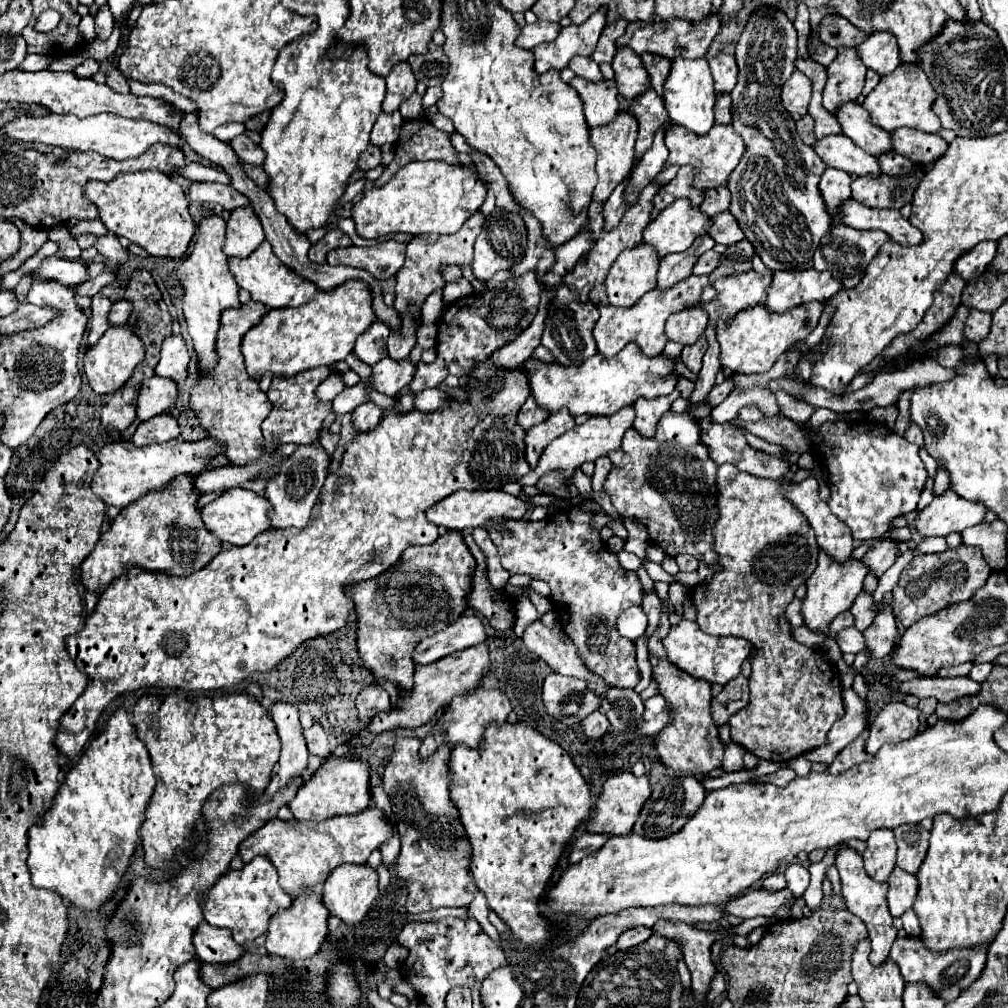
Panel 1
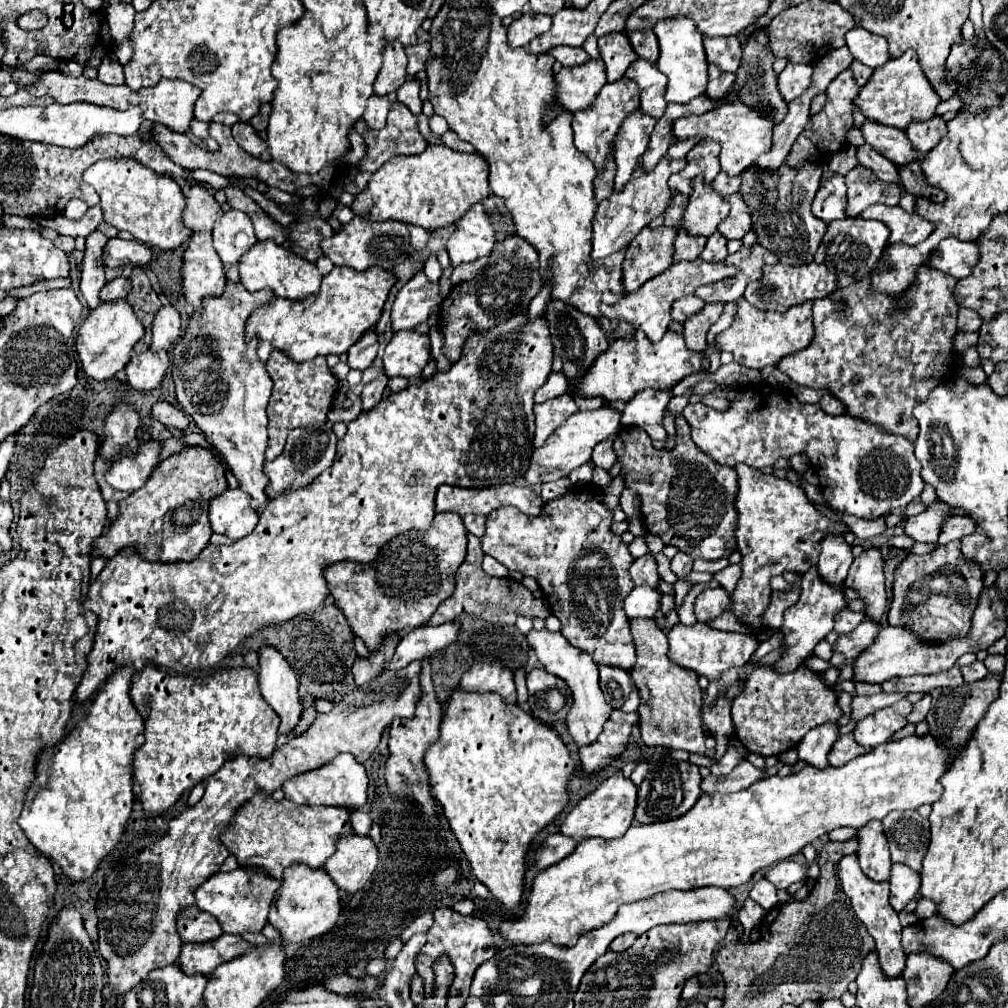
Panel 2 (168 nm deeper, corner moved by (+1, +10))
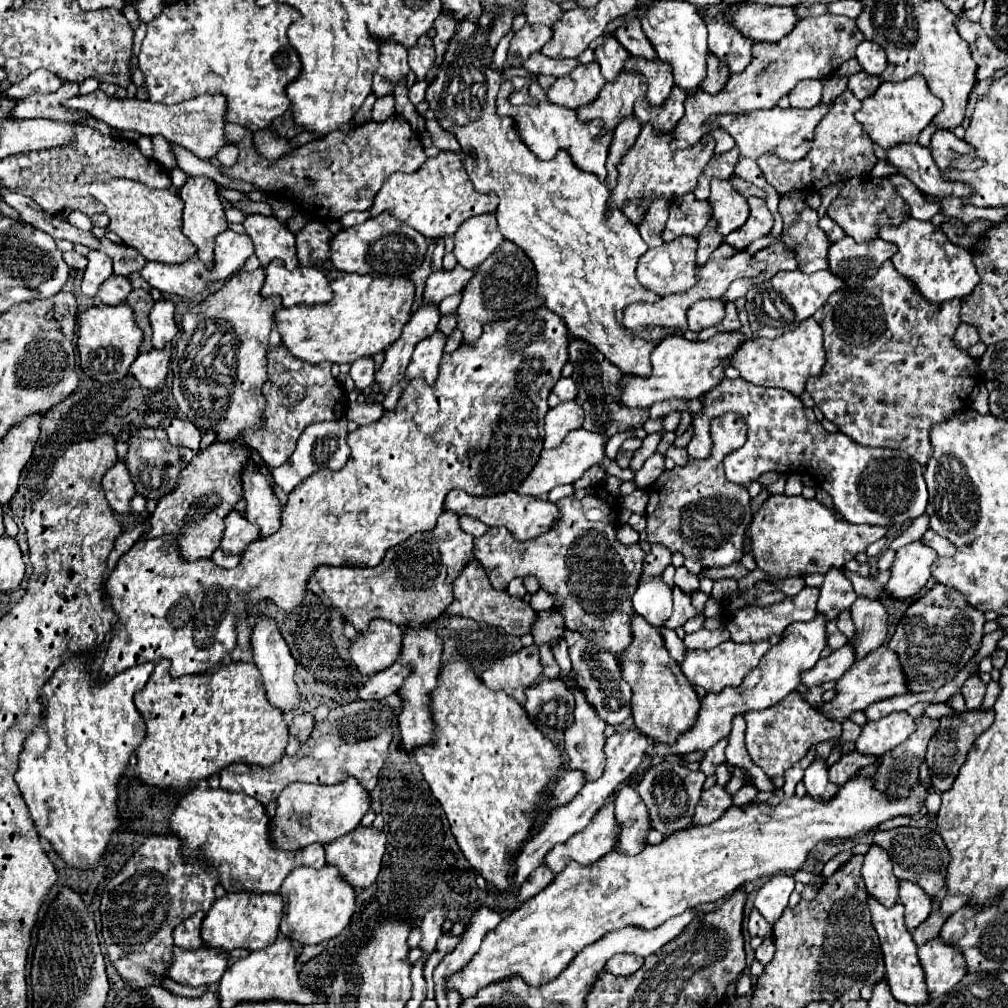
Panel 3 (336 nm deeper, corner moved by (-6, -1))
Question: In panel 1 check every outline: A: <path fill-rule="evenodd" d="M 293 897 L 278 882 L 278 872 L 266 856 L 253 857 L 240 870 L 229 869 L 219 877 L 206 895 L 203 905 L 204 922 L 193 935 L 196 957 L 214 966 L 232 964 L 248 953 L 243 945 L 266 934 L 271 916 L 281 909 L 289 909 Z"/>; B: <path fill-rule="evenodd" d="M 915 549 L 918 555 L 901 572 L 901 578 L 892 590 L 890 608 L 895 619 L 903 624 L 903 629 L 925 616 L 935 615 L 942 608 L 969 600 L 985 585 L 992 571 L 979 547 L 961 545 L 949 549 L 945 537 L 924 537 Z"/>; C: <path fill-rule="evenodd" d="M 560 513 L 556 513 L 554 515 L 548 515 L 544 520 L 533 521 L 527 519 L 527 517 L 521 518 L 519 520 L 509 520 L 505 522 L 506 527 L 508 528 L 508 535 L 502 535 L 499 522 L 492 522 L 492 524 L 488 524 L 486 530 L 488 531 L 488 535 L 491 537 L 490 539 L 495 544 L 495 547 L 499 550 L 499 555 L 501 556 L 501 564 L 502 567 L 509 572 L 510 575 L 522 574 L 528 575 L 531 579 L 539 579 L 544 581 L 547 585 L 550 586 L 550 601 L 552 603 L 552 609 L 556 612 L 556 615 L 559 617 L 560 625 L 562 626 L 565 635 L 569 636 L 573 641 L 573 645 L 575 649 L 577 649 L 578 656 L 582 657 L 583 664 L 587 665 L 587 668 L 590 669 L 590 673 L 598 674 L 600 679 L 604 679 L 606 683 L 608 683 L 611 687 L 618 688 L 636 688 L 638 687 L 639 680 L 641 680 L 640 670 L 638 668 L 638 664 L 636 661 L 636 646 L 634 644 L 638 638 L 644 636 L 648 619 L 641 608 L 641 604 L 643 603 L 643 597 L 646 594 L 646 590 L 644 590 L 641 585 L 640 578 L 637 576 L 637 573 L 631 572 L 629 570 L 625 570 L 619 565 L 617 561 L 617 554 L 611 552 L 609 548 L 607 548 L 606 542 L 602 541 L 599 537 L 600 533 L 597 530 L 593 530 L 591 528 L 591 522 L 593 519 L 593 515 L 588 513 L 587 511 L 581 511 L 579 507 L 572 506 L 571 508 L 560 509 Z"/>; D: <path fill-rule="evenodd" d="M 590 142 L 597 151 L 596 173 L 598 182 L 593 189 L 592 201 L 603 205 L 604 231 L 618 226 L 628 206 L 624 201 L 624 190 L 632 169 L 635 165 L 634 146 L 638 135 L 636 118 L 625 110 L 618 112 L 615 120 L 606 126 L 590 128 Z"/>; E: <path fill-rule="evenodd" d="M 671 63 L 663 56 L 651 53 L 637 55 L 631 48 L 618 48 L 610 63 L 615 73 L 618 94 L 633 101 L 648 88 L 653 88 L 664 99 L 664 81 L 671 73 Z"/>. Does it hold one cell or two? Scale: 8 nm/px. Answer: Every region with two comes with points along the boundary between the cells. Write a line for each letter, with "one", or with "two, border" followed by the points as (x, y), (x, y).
A: two, border (204, 921), (212, 925), (225, 927), (231, 933), (232, 938), (242, 945)
B: two, border (948, 549), (933, 551), (918, 553)
C: two, border (640, 605), (633, 604), (627, 607), (616, 618), (615, 623), (618, 633), (633, 642)
D: two, border (627, 179), (621, 181), (612, 190), (604, 205)
E: two, border (641, 55), (640, 60), (648, 74), (650, 87)

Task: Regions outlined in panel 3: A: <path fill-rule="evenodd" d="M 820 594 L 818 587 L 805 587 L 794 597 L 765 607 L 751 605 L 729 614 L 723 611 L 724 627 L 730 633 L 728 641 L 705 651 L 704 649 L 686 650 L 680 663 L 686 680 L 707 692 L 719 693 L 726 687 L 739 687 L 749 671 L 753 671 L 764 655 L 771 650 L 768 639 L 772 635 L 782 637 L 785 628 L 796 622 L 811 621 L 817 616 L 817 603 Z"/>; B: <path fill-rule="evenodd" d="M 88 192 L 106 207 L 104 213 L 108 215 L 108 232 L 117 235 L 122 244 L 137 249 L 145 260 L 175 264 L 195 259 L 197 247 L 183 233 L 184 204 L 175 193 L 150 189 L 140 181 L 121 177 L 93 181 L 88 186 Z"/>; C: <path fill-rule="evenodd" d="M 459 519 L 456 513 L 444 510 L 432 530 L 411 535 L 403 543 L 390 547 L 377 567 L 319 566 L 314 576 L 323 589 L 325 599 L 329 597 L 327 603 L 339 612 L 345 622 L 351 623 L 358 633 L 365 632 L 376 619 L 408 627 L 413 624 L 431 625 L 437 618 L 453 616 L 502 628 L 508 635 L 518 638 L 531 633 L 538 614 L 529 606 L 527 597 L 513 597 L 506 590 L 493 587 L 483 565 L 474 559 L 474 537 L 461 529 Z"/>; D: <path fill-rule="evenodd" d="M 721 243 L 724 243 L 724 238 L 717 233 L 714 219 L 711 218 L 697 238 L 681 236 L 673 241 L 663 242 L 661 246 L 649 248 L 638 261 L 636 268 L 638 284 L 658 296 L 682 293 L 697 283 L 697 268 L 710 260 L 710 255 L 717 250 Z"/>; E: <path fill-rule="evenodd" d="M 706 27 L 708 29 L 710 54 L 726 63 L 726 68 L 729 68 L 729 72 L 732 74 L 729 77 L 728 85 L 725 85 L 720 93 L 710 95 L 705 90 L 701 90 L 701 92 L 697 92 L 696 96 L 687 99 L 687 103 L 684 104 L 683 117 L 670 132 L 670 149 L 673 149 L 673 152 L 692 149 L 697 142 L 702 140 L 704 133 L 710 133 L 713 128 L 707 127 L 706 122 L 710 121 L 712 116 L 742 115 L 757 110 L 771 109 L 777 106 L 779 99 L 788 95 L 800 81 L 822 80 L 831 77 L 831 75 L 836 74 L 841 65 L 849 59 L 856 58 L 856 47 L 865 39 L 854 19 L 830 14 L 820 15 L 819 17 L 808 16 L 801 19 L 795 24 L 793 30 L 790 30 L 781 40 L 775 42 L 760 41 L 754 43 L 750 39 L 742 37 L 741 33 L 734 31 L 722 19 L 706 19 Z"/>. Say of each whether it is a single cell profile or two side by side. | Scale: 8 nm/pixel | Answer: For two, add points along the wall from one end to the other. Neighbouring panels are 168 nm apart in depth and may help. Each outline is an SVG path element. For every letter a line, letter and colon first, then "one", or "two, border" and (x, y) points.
A: two, border (729, 638), (742, 643), (767, 640)
B: one
C: two, border (473, 557), (452, 582), (453, 598), (446, 607), (443, 613), (444, 616)
D: two, border (697, 238), (694, 259), (698, 267)
E: two, border (754, 43), (751, 46), (749, 62), (740, 72), (732, 74)

